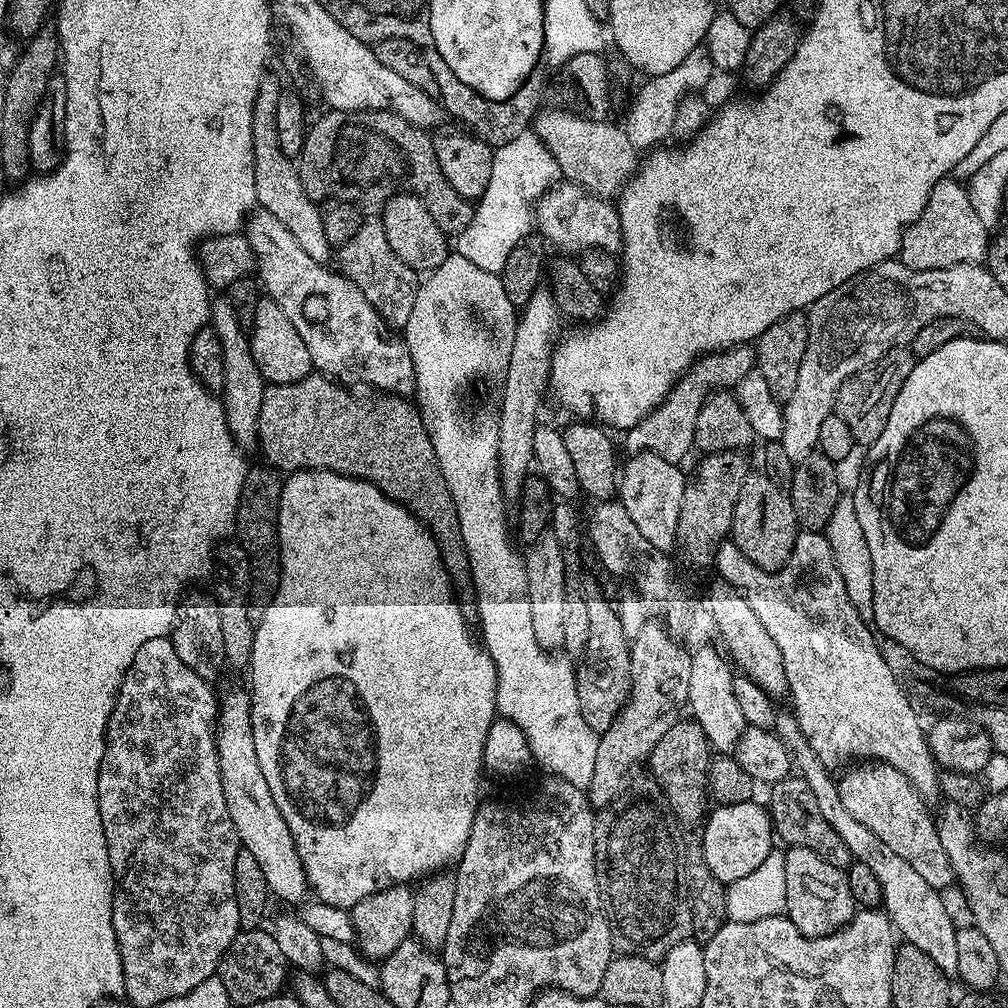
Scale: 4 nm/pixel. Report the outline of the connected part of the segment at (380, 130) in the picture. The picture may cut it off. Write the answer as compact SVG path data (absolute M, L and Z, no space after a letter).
M325 111L325 116L315 117L314 123L306 134L306 142L298 157L298 167L302 178L302 187L306 194L317 202L325 200L345 200L355 204L361 213L379 213L384 205L397 194L416 196L430 210L434 222L446 234L457 234L469 226L474 211L473 201L462 198L446 182L446 174L438 166L434 154L433 137L425 129L415 128L401 116L392 112L337 112Z

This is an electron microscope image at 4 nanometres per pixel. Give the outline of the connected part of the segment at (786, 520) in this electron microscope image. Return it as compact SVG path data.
M749 471L734 506L731 543L736 544L738 550L742 550L742 554L746 554L746 558L750 558L750 562L754 562L754 566L758 566L763 572L778 572L781 568L789 567L797 531L796 511L791 495L770 482L763 471Z

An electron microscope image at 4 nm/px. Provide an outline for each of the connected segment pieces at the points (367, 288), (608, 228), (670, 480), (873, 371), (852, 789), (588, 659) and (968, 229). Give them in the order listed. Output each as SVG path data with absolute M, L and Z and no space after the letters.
M361 223L358 233L350 242L341 245L339 252L343 275L352 281L389 327L403 328L414 310L420 278L417 272L407 266L406 262L402 262L402 258L391 249L383 223Z
M560 182L549 188L541 200L536 201L534 205L534 224L539 235L549 245L557 244L560 248L576 248L576 250L603 248L607 252L616 254L621 251L624 236L620 232L620 213L613 205L611 208L608 204L611 203L605 197L596 196L594 193L586 191L581 184Z
M640 452L633 455L628 465L623 465L622 475L618 484L618 500L633 519L634 526L638 526L642 536L646 538L656 549L665 554L671 553L672 548L678 544L677 526L681 518L682 499L687 484L686 476L683 476L677 463L672 463L654 452Z
M897 346L888 351L877 364L857 372L840 388L840 393L836 395L835 411L850 426L857 445L872 445L882 434L882 430L886 430L894 398L898 398L902 382L910 378L910 370L914 370L916 361L917 357L913 356L907 347Z
M856 762L852 766L838 780L840 797L846 810L850 810L850 815L858 818L866 830L878 834L878 838L882 838L882 842L886 842L894 854L910 862L910 866L914 866L914 870L918 870L918 874L922 874L932 888L945 890L953 886L950 858L946 858L946 850L942 850L933 813L928 813L929 805L906 778L906 774L883 762Z
M586 574L582 578L582 586L586 610L590 610L590 642L587 652L575 665L578 710L582 710L586 726L590 726L599 734L612 725L624 703L629 700L628 691L632 688L632 654L625 621L618 615L614 604L612 608L611 602L604 597L599 582L592 574Z
M945 178L938 181L934 190L930 190L930 198L922 214L904 231L898 259L910 270L934 270L959 264L979 264L988 255L989 241L989 229L984 228L981 219L974 212L965 185L961 181Z

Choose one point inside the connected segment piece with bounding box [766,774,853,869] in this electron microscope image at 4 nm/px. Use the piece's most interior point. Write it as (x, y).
(795, 816)

